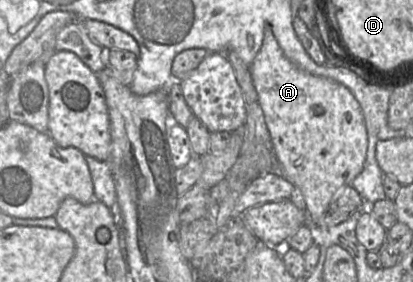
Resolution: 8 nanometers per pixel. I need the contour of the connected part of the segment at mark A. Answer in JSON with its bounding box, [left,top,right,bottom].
[249,25,368,225]

